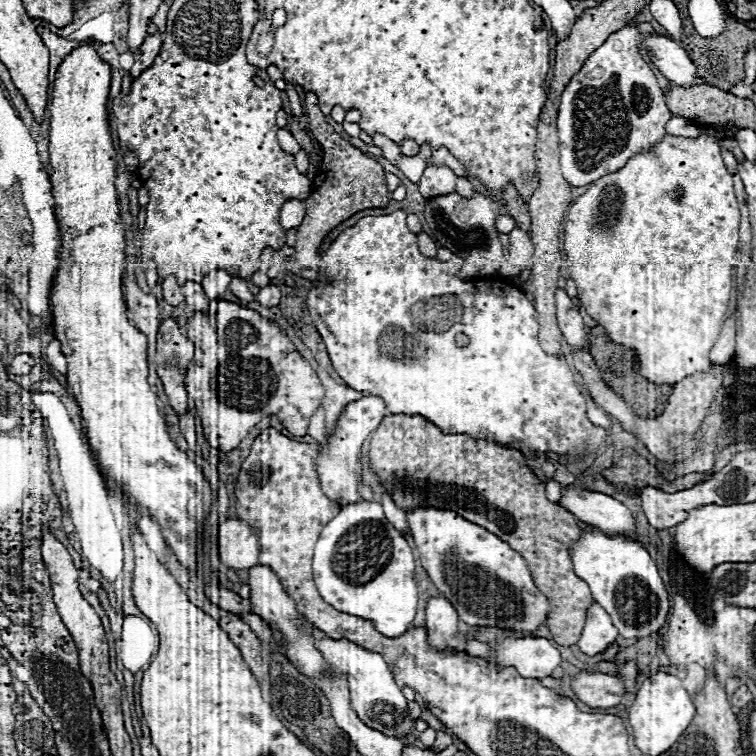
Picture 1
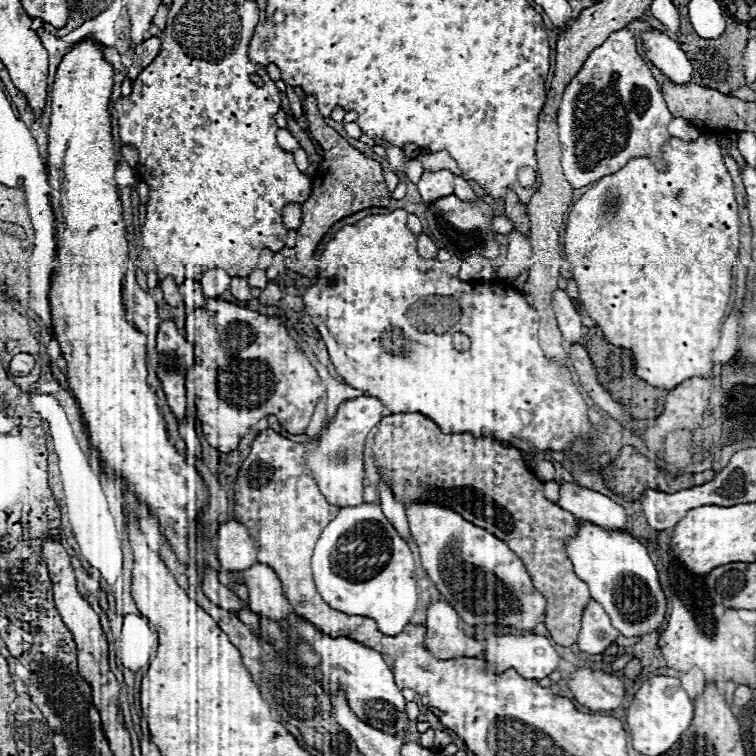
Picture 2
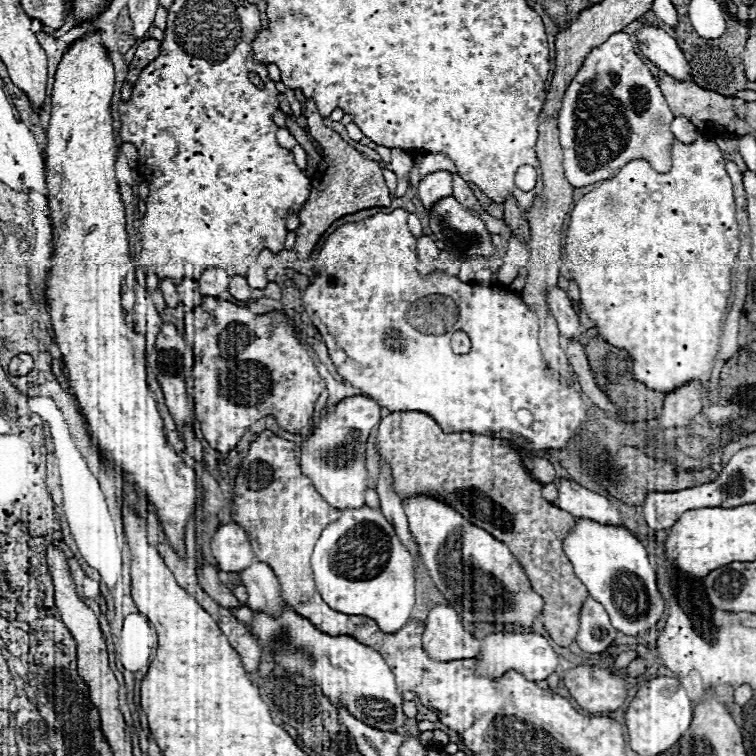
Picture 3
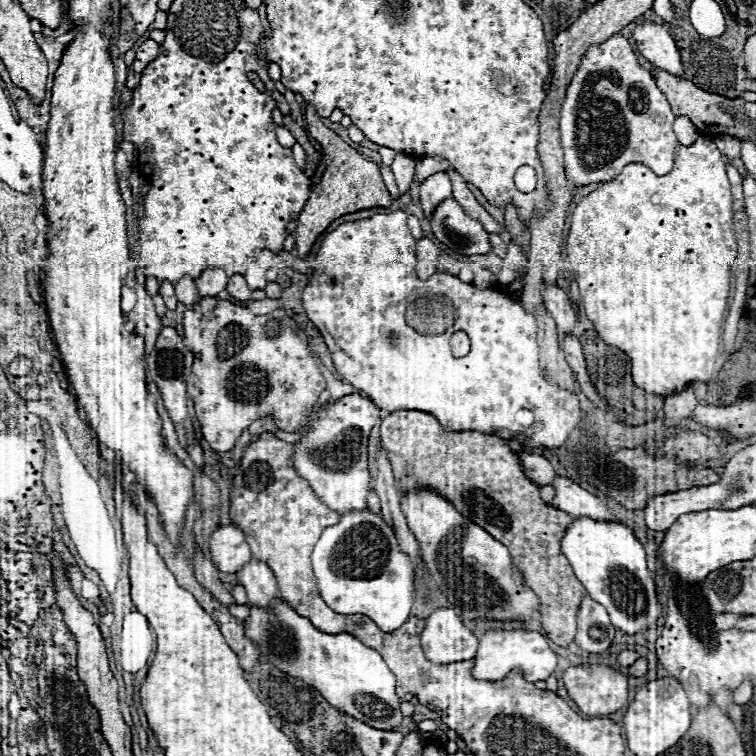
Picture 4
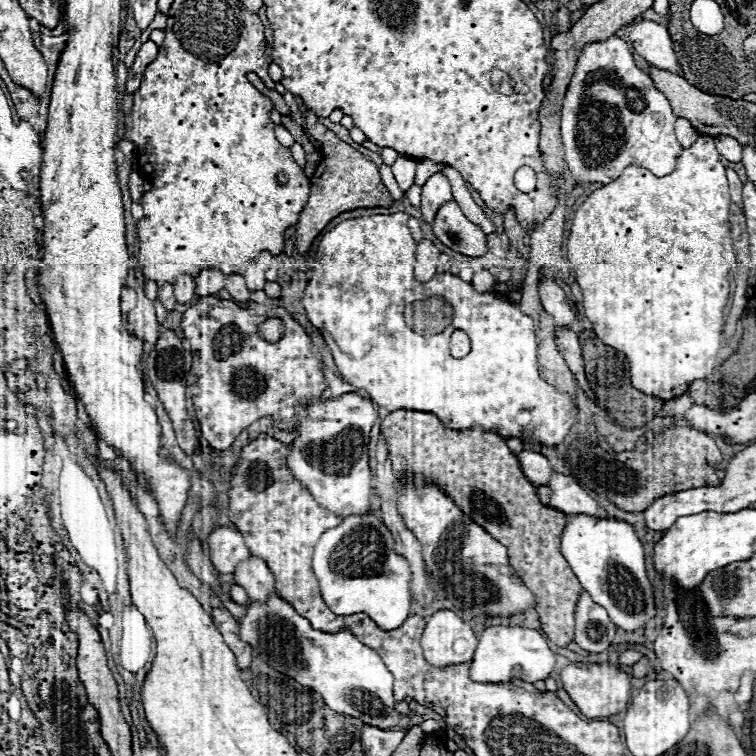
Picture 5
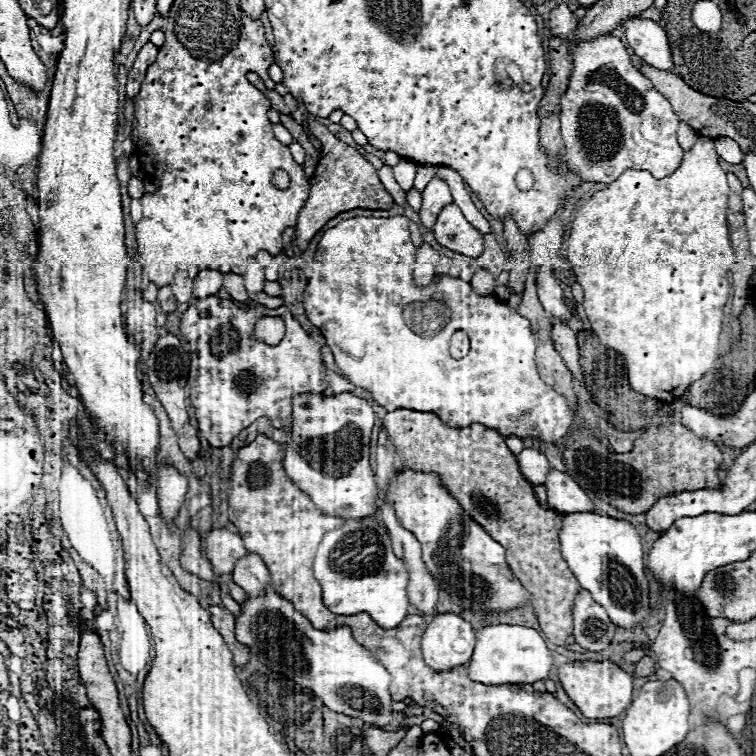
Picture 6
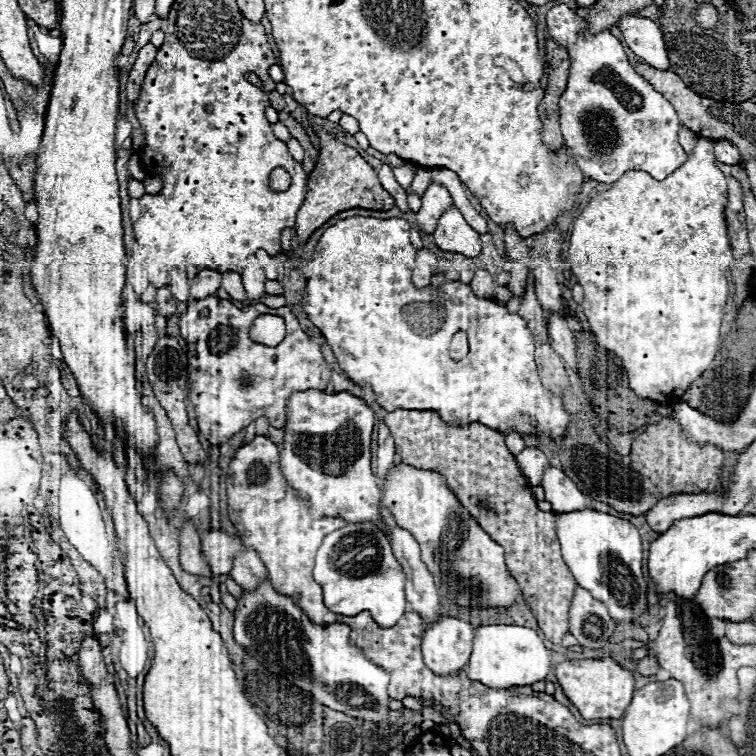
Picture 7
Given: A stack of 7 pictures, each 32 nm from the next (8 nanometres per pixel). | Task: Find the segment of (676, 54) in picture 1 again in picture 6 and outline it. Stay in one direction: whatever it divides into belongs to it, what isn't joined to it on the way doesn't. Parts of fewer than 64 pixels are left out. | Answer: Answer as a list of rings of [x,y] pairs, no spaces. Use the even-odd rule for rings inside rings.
[[[630,18],[624,22],[626,28],[626,38],[630,48],[646,60],[646,64],[658,68],[658,70],[674,70],[674,60],[672,60],[672,50],[670,42],[666,36],[666,30],[644,18]]]

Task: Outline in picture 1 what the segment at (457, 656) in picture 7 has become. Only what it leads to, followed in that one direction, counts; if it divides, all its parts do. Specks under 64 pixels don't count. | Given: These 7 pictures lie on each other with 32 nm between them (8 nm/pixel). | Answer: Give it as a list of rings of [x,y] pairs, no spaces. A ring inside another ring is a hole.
[[[434,596],[428,600],[426,606],[426,630],[428,630],[428,642],[434,650],[440,652],[466,652],[470,656],[480,656],[488,660],[492,656],[492,650],[484,642],[476,640],[464,640],[458,634],[458,614],[456,608],[442,596]]]

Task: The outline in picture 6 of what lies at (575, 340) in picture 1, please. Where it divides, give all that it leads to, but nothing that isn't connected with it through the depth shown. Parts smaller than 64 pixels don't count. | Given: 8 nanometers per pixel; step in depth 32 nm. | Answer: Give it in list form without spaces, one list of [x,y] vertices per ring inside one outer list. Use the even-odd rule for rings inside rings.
[[[538,266],[536,272],[538,272],[538,278],[536,278],[538,280],[538,298],[544,306],[544,310],[560,322],[570,322],[574,318],[574,314],[564,298],[564,292],[562,292],[554,272],[546,266]]]

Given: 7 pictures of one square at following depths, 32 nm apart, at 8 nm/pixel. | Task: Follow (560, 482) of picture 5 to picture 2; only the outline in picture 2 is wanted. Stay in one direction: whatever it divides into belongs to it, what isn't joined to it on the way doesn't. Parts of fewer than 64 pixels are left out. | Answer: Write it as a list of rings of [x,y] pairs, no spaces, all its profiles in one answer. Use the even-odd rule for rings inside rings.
[[[566,482],[560,486],[560,500],[556,504],[572,512],[578,520],[588,520],[608,530],[630,532],[628,514],[620,504],[616,504],[612,498],[600,492],[592,492],[574,482]]]

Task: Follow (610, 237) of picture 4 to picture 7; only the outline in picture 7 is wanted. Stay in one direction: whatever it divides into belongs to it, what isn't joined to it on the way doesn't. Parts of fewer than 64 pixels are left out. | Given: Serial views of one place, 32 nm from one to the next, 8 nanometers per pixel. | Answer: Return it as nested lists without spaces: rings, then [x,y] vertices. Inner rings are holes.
[[[698,138],[686,162],[668,178],[654,180],[644,170],[628,170],[610,190],[598,192],[574,220],[568,264],[584,288],[584,314],[598,344],[612,350],[628,374],[630,388],[642,396],[664,402],[680,398],[688,386],[712,368],[720,348],[720,328],[728,300],[726,270],[734,266],[728,242],[724,208],[728,186],[716,166],[714,140]]]

